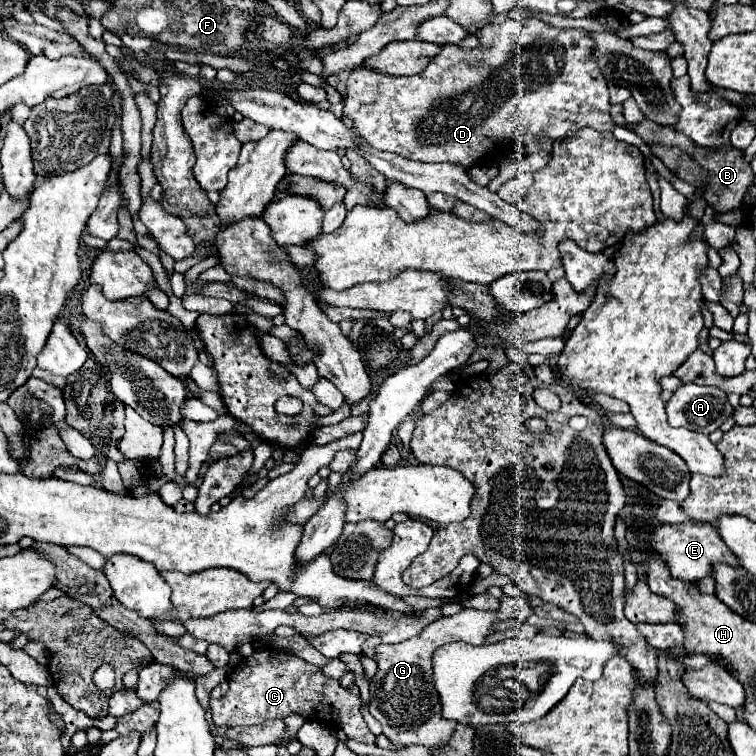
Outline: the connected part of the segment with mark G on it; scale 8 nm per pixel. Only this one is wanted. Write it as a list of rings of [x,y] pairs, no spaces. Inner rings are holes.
[[[500,598],[498,612],[482,612],[482,610],[462,610],[454,616],[442,616],[430,622],[418,636],[408,638],[400,644],[380,644],[376,648],[376,664],[378,670],[372,676],[372,684],[386,686],[370,686],[370,714],[382,724],[384,736],[394,746],[410,746],[422,744],[426,748],[434,748],[446,744],[454,734],[456,724],[452,720],[442,720],[440,698],[434,688],[432,678],[432,652],[448,642],[466,642],[466,644],[482,644],[488,634],[492,634],[492,626],[506,618],[524,620],[532,614],[532,606],[524,598]]]

